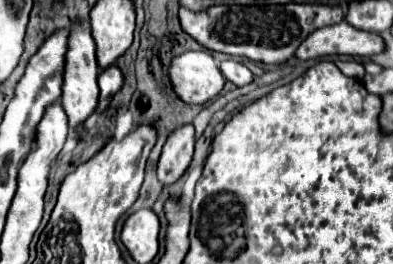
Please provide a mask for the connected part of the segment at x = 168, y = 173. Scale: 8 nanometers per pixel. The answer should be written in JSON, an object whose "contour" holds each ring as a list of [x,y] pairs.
{"contour":[[[186,124],[182,128],[176,128],[166,138],[166,144],[162,148],[162,156],[158,160],[158,180],[162,184],[176,182],[184,170],[188,168],[194,152],[194,126]]]}

